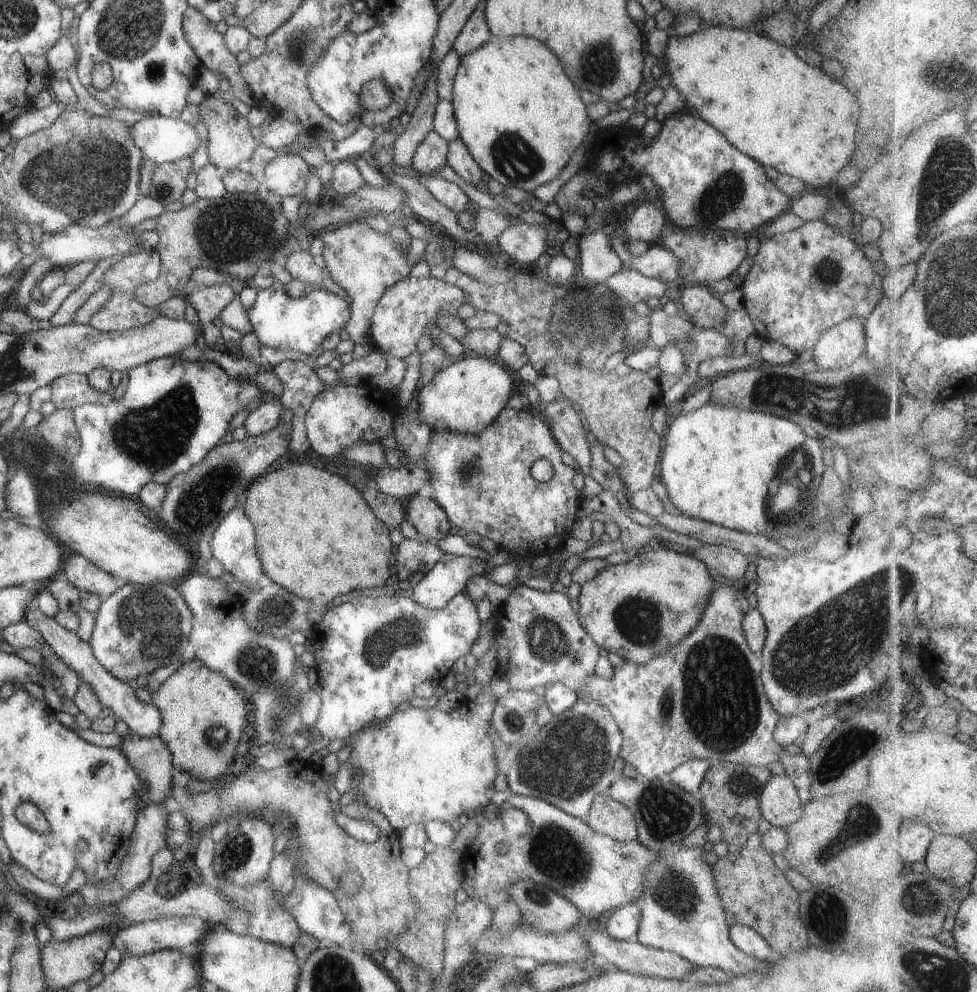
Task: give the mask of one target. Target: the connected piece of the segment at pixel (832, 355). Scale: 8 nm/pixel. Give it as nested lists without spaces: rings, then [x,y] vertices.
[[[851,316],[827,329],[811,348],[811,358],[819,370],[851,364],[864,352],[863,320]]]

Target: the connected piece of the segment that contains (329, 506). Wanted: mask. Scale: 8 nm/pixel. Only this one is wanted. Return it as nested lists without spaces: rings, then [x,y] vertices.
[[[293,458],[285,468],[269,470],[247,484],[243,490],[245,516],[255,532],[255,554],[265,582],[271,580],[306,601],[323,596],[327,602],[351,590],[381,586],[389,574],[389,548],[394,547],[389,546],[388,528],[373,516],[359,492],[339,476]]]

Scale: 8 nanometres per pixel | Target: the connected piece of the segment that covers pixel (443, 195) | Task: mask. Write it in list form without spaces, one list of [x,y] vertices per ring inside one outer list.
[[[434,174],[422,175],[420,179],[426,186],[429,194],[439,204],[451,209],[456,215],[461,211],[472,209],[470,200],[457,184],[438,179]]]

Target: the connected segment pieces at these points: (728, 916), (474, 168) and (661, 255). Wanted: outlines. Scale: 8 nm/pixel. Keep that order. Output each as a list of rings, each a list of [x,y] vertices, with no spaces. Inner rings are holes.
[[[759,832],[751,834],[735,860],[730,861],[725,856],[710,866],[726,925],[751,927],[770,948],[781,955],[791,950],[803,950],[807,946],[807,933],[799,912],[800,892],[793,888],[783,871],[775,867],[772,855],[763,850],[760,839]]]
[[[455,138],[453,141],[448,142],[446,165],[468,185],[472,187],[482,186],[484,182],[483,172],[477,164],[475,164],[469,151],[459,138]]]
[[[651,244],[647,250],[638,257],[633,256],[629,269],[636,270],[646,277],[655,277],[668,283],[679,281],[679,259],[664,249],[661,245]]]

